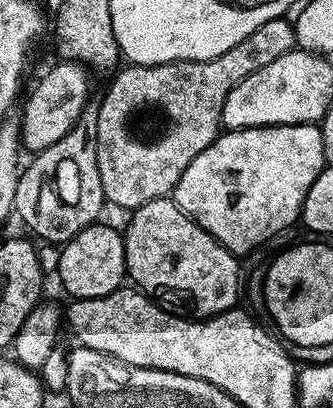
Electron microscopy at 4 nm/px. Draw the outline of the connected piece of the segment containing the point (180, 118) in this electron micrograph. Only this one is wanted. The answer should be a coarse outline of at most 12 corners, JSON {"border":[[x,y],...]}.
{"border":[[281,18],[213,60],[121,67],[100,100],[109,205],[167,197],[226,94],[295,48]]}

